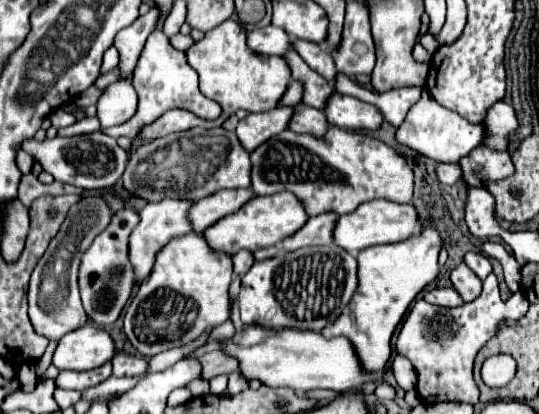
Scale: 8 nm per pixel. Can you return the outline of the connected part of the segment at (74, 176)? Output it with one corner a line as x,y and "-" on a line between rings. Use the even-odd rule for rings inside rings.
102,130
72,136
72,138
46,138
46,140
28,140
24,142
24,150
42,166
44,172
52,174
54,180
64,184
74,184
86,190
104,190
114,186
124,174
128,154
118,146
112,136
106,136

